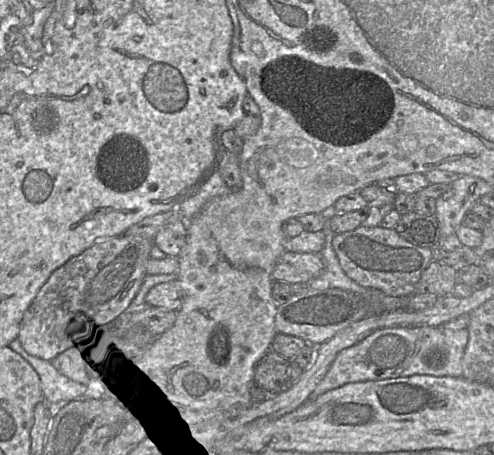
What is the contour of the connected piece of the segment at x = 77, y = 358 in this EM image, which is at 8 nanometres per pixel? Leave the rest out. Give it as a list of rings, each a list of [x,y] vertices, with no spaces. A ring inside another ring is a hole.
[[[93,337],[76,343],[51,360],[59,372],[89,387],[81,397],[96,398],[101,395],[98,378],[88,368],[88,355],[101,339],[102,337]]]

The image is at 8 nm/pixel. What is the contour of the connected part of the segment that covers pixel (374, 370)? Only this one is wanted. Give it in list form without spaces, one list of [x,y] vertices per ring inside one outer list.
[[[442,326],[394,327],[378,329],[356,344],[337,353],[323,379],[309,396],[315,400],[323,393],[348,383],[375,381],[416,374],[462,377],[462,359],[468,330],[452,331]]]

